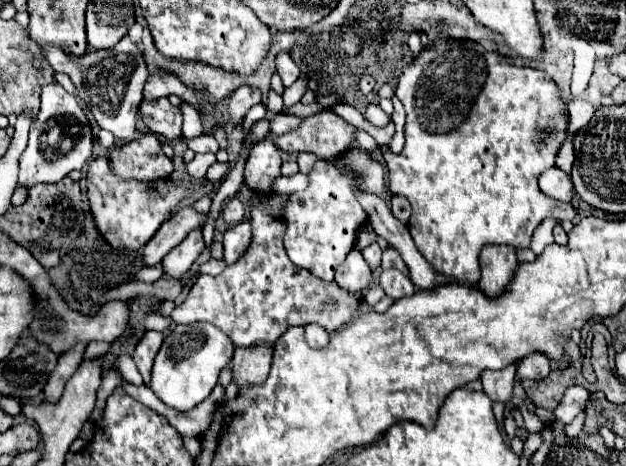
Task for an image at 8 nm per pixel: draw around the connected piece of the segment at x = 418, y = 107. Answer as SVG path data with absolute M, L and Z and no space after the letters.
M445 41L445 43L437 43L431 49L423 49L409 65L405 65L401 69L399 85L397 85L395 93L405 107L407 123L405 123L405 147L403 147L401 155L393 155L393 153L383 155L385 161L387 161L387 167L389 167L389 183L391 183L393 193L405 195L409 199L409 203L413 205L413 215L409 219L411 237L413 237L419 253L431 263L431 267L437 273L441 273L445 277L451 277L459 283L477 283L480 278L479 251L481 251L483 245L487 245L487 243L507 243L507 245L529 247L533 231L541 225L541 221L545 217L554 218L559 222L572 221L576 217L577 209L572 204L555 201L555 199L543 195L543 191L537 185L539 175L545 169L555 165L557 151L561 149L563 141L569 135L565 101L563 101L555 81L545 71L531 69L531 67L517 67L517 65L509 63L503 55L499 55L497 51L485 53L483 47L475 41Z

